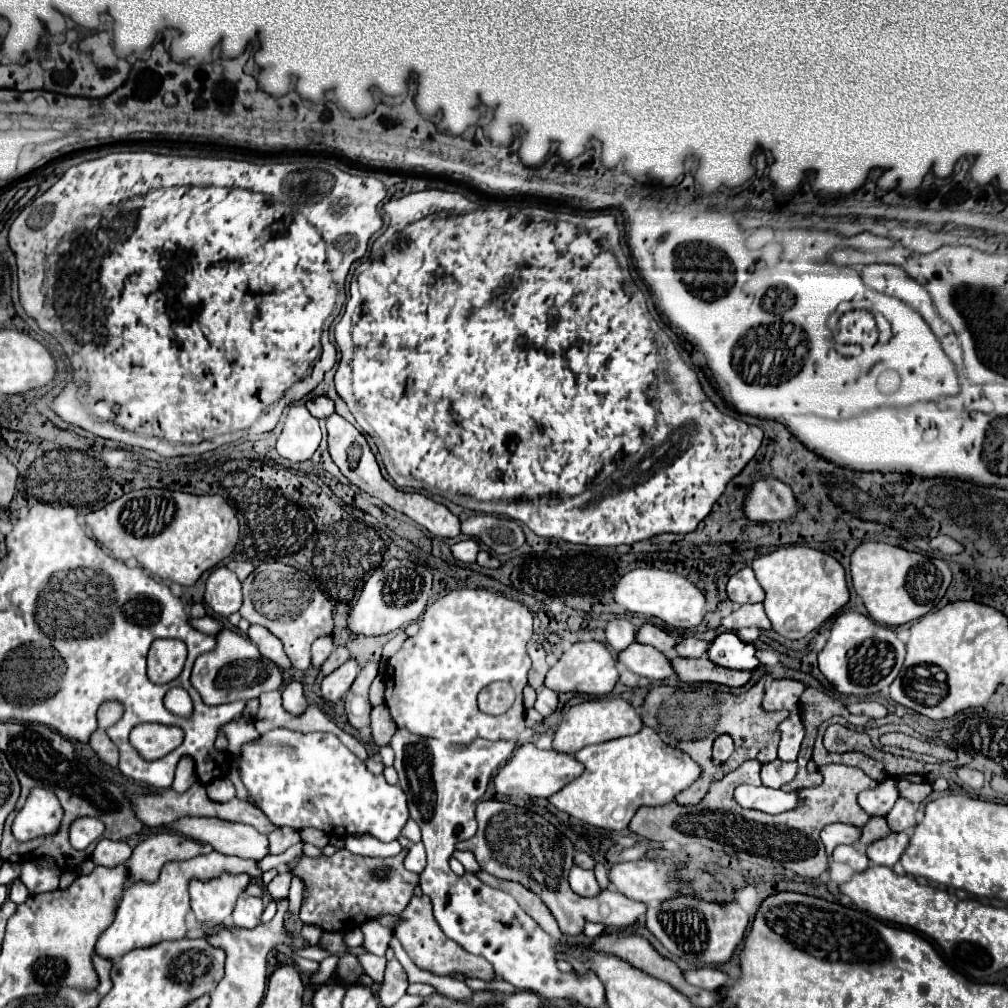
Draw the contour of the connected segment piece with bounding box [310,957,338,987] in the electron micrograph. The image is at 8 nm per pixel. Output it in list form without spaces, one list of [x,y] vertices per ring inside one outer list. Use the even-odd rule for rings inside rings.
[[[328,957],[328,959],[324,959],[324,961],[320,963],[320,967],[318,967],[318,971],[310,977],[310,985],[312,985],[312,987],[324,985],[324,983],[332,977],[336,963],[338,963],[338,957]]]

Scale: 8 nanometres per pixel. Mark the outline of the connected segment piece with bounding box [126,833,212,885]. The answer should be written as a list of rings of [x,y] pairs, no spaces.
[[[160,833],[140,841],[130,859],[126,861],[128,869],[128,885],[136,881],[154,883],[160,875],[160,869],[168,861],[182,861],[202,853],[210,853],[212,845],[192,841],[178,833]]]

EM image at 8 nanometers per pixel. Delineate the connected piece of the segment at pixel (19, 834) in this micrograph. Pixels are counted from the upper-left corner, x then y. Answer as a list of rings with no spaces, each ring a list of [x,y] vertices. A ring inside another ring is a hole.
[[[35,787],[26,799],[26,805],[18,813],[12,825],[12,833],[18,841],[34,837],[46,837],[58,833],[62,825],[62,807],[54,793],[43,787]],[[20,829],[20,831],[18,831]]]

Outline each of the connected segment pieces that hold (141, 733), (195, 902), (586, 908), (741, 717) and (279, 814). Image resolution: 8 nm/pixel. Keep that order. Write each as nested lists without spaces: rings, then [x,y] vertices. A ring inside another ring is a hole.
[[[136,725],[130,733],[130,743],[138,749],[138,753],[146,759],[160,759],[183,741],[184,733],[182,729],[174,725]]]
[[[246,873],[240,875],[222,875],[214,881],[190,883],[190,903],[200,925],[212,927],[228,921],[232,915],[234,903],[244,887],[250,883]]]
[[[480,801],[476,807],[476,819],[476,835],[472,839],[458,843],[456,849],[474,853],[478,865],[490,875],[508,881],[518,881],[526,889],[540,895],[552,911],[552,915],[556,917],[564,935],[580,935],[586,921],[600,921],[608,927],[622,929],[634,925],[640,917],[646,915],[644,903],[632,901],[616,891],[600,893],[594,899],[576,895],[568,885],[568,871],[574,867],[574,845],[540,815],[516,807],[512,803]]]
[[[764,677],[758,685],[754,685],[752,689],[748,689],[740,695],[724,695],[724,693],[706,695],[700,689],[696,689],[696,691],[674,689],[672,691],[672,687],[654,687],[646,693],[644,703],[640,707],[642,723],[652,727],[666,745],[688,753],[702,769],[700,781],[696,781],[694,785],[690,785],[688,789],[678,793],[678,797],[674,797],[676,803],[680,803],[680,805],[700,803],[700,799],[706,795],[712,781],[722,779],[724,775],[728,775],[730,771],[734,771],[738,765],[744,763],[746,751],[752,749],[752,743],[768,743],[768,739],[774,739],[774,729],[790,713],[788,711],[768,713],[760,707],[762,697],[764,697],[766,679],[768,677]],[[722,733],[730,733],[730,737],[734,739],[736,751],[730,755],[730,759],[726,763],[714,765],[712,763],[712,743],[714,743],[714,737],[718,737]]]
[[[274,729],[266,739],[256,739],[242,745],[240,777],[254,801],[274,825],[288,825],[296,831],[304,827],[320,829],[332,837],[348,837],[368,833],[380,841],[398,839],[402,827],[410,819],[406,809],[406,795],[398,785],[386,783],[384,775],[372,775],[362,759],[346,749],[332,733],[298,733],[290,729]]]

